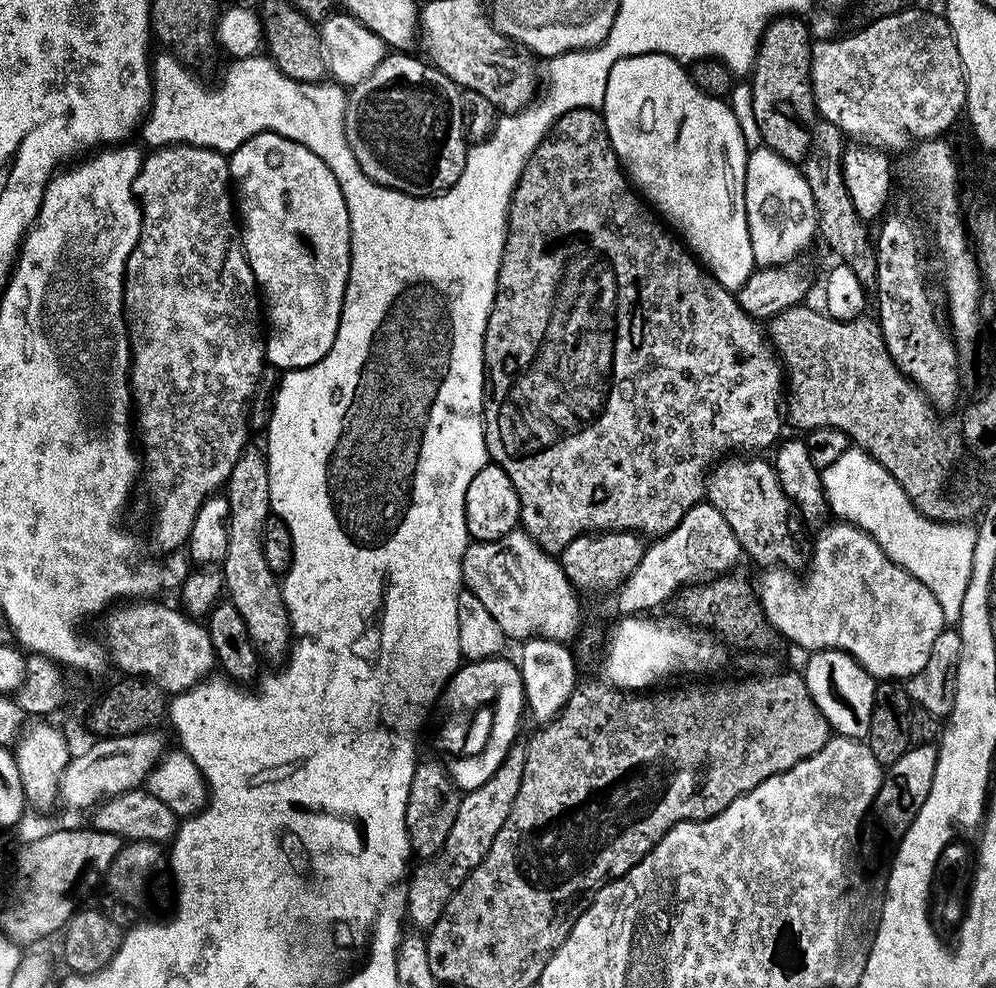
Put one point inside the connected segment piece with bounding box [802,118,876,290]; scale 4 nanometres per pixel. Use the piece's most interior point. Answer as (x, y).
(847, 233)

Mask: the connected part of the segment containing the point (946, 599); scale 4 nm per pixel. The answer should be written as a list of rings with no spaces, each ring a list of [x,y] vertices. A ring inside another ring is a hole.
[[[852,446],[842,454],[836,462],[826,466],[820,473],[820,487],[824,490],[824,498],[828,501],[828,512],[837,521],[853,524],[861,528],[869,538],[878,542],[881,550],[894,563],[902,566],[911,576],[916,578],[930,594],[938,600],[945,621],[959,621],[962,614],[962,602],[966,598],[968,583],[972,577],[972,567],[976,557],[976,528],[971,523],[942,524],[938,520],[929,520],[923,516],[910,502],[910,498],[898,486],[898,482],[874,458],[870,458],[859,448]]]

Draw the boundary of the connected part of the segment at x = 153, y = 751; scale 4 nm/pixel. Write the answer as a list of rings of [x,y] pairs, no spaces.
[[[149,730],[126,736],[101,737],[95,739],[94,744],[78,757],[71,757],[60,779],[61,805],[64,804],[70,810],[91,809],[109,795],[141,787],[149,770],[166,750],[164,738],[158,732],[160,731]]]

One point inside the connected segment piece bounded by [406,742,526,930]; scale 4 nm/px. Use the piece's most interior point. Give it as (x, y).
(482, 810)

